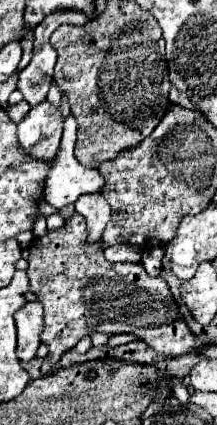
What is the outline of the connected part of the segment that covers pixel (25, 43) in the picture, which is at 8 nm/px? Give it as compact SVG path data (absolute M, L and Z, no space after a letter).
M33 29L27 31L25 39L21 39L21 47L23 47L23 59L21 59L21 63L19 63L19 69L27 67L29 61L31 61L31 51L33 51Z

